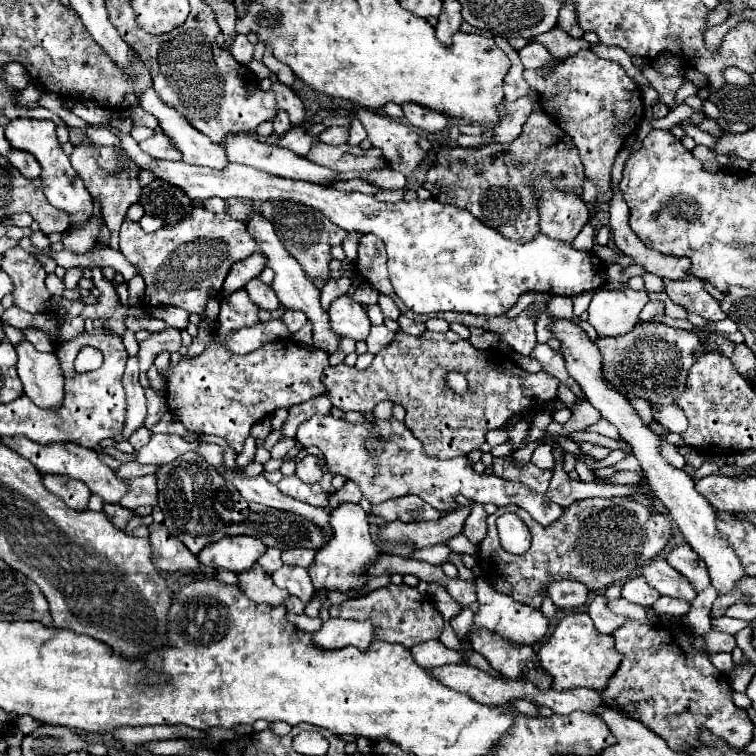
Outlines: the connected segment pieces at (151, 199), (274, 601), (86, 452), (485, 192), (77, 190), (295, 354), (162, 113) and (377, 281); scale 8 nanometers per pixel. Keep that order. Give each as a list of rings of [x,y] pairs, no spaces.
[[[156,180],[156,188],[144,186],[138,202],[146,214],[162,218],[164,226],[178,224],[178,220],[184,220],[194,210],[192,198],[188,198],[182,188],[164,180]]]
[[[258,566],[250,568],[246,572],[240,572],[238,578],[240,578],[240,590],[246,592],[246,596],[252,596],[254,602],[280,606],[290,598],[290,594],[284,592],[282,588],[278,588],[272,582],[272,576]]]
[[[14,436],[14,438],[6,438],[2,440],[8,448],[12,448],[14,452],[18,452],[20,456],[28,458],[40,472],[48,472],[48,474],[62,474],[62,476],[68,476],[68,478],[76,478],[76,480],[82,480],[90,490],[92,494],[98,494],[104,502],[110,502],[110,504],[118,504],[122,500],[122,496],[126,496],[130,492],[128,488],[128,482],[120,476],[116,476],[116,472],[112,468],[108,468],[94,450],[90,448],[82,448],[78,444],[48,444],[48,446],[40,446],[40,444],[34,444],[32,440],[26,440],[26,436]]]
[[[536,112],[530,114],[530,118],[524,122],[522,134],[512,144],[490,142],[488,146],[480,148],[440,148],[436,152],[436,160],[426,170],[422,188],[426,188],[432,198],[440,202],[468,210],[486,226],[504,232],[506,238],[530,240],[534,232],[540,232],[536,192],[530,188],[534,174],[546,174],[552,184],[564,192],[578,196],[582,194],[584,166],[580,162],[578,150],[574,148],[570,136],[566,136],[562,128],[552,124],[548,114]]]
[[[10,120],[8,126],[4,126],[4,134],[12,148],[30,152],[42,166],[40,178],[42,178],[42,186],[44,186],[44,194],[46,194],[48,202],[52,206],[68,212],[72,224],[86,222],[92,214],[92,200],[90,200],[90,194],[86,192],[82,180],[78,180],[78,174],[70,166],[70,158],[62,152],[62,146],[56,138],[56,124],[46,122],[46,120]]]
[[[238,290],[238,292],[230,294],[228,298],[224,298],[220,304],[220,316],[218,316],[214,340],[210,342],[210,346],[206,346],[206,350],[200,356],[182,358],[182,362],[170,372],[168,386],[166,386],[168,410],[176,420],[180,420],[192,432],[222,436],[230,444],[230,448],[236,450],[236,454],[242,452],[244,440],[248,438],[250,428],[258,420],[266,418],[268,414],[272,414],[278,408],[292,408],[298,402],[306,402],[306,400],[318,396],[318,392],[326,392],[324,384],[320,382],[320,376],[322,376],[324,368],[328,366],[328,352],[322,352],[316,348],[306,350],[306,348],[298,346],[296,342],[278,340],[278,342],[264,344],[260,350],[256,350],[252,354],[240,356],[240,354],[234,354],[226,346],[220,344],[220,340],[224,336],[228,336],[228,334],[232,334],[244,326],[256,326],[260,322],[258,312],[260,312],[260,308],[250,300],[246,290]]]
[[[152,86],[144,88],[138,92],[138,100],[140,100],[140,106],[142,110],[150,112],[152,116],[158,118],[158,124],[162,128],[162,132],[172,140],[172,144],[178,148],[178,152],[182,154],[182,162],[186,164],[196,164],[196,166],[208,166],[208,168],[224,168],[228,164],[226,160],[226,154],[222,152],[222,146],[220,144],[214,144],[208,136],[204,136],[202,132],[198,132],[178,110],[174,110],[172,106],[168,106],[166,102],[160,100],[160,96],[154,92]]]
[[[364,234],[360,238],[356,264],[358,264],[356,270],[366,278],[366,282],[370,282],[380,294],[390,296],[396,302],[396,306],[402,310],[404,316],[410,316],[410,318],[416,318],[416,320],[426,320],[426,316],[418,316],[418,314],[410,312],[400,302],[400,298],[394,294],[394,288],[390,284],[388,270],[386,270],[386,250],[384,250],[384,244],[382,244],[380,238],[376,238],[374,234]]]

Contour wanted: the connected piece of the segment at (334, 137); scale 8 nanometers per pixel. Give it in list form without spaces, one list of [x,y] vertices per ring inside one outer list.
[[[330,126],[318,136],[318,140],[320,142],[328,142],[330,145],[344,144],[344,142],[348,142],[348,128],[344,128],[344,126]]]

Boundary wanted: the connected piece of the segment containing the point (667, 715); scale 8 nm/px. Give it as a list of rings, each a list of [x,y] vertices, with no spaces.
[[[626,620],[612,636],[624,660],[608,680],[606,690],[600,692],[608,708],[616,708],[624,712],[624,716],[640,720],[676,752],[700,748],[702,726],[738,750],[752,742],[754,722],[748,718],[746,710],[734,706],[730,682],[724,678],[722,684],[722,672],[710,662],[712,652],[732,652],[736,648],[732,634],[712,626],[710,632],[704,634],[704,646],[696,646],[696,636],[688,628],[668,630],[642,624],[640,620]]]

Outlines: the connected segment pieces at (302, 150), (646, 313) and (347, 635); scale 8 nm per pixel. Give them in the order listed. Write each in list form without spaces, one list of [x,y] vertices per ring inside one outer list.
[[[290,128],[284,136],[278,138],[276,146],[282,146],[282,148],[288,148],[296,154],[306,154],[310,150],[310,144],[314,144],[316,138],[314,136],[308,136],[302,128]]]
[[[650,300],[646,306],[644,306],[644,310],[640,312],[639,320],[642,322],[650,322],[656,314],[662,314],[664,312],[664,304],[660,302],[660,300]]]
[[[340,618],[326,620],[322,628],[312,634],[312,644],[322,650],[338,650],[344,646],[356,646],[358,650],[366,650],[372,640],[374,628],[370,622],[340,620]]]

